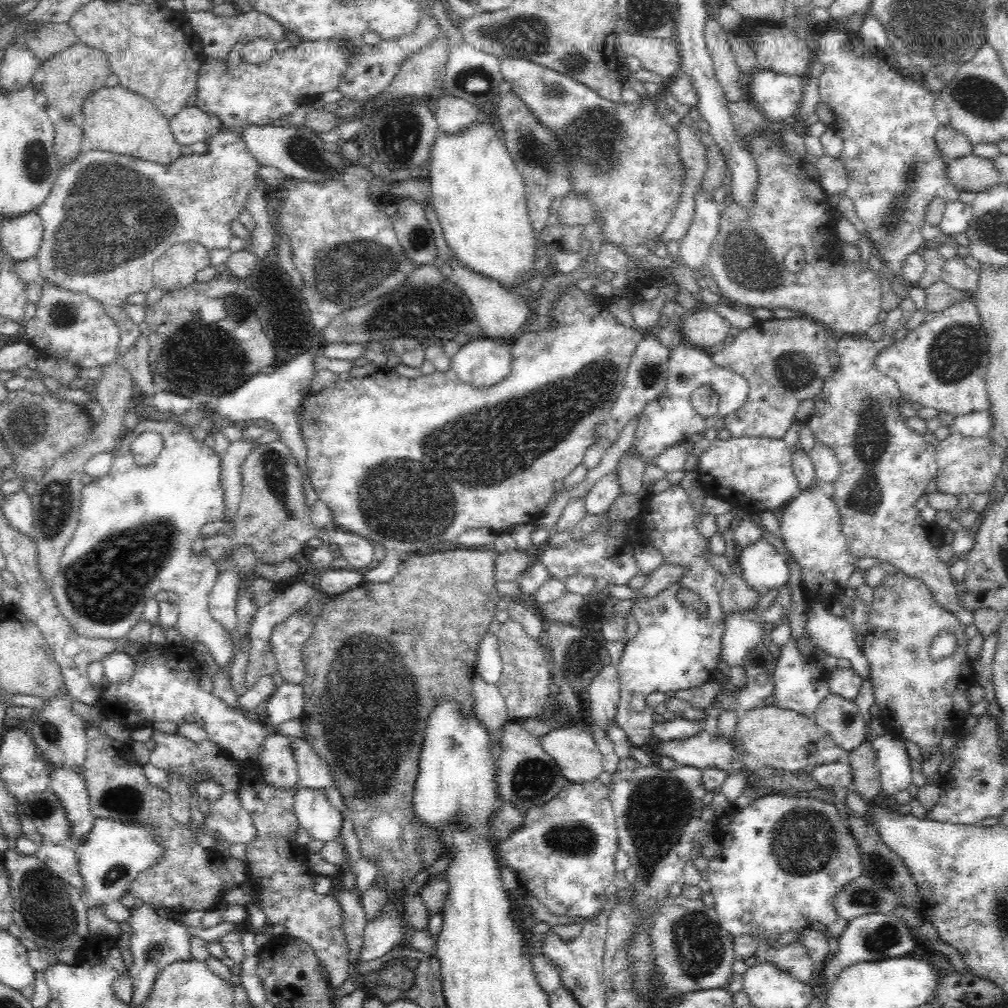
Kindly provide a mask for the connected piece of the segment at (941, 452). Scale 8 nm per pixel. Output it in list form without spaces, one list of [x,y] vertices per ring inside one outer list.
[[[950,433],[944,440],[935,441],[935,461],[938,470],[934,484],[941,493],[959,496],[966,494],[972,499],[976,494],[989,494],[998,484],[998,477],[1004,473],[1002,449],[986,437],[968,438]]]

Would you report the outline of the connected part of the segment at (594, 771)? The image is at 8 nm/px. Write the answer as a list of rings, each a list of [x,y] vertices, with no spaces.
[[[582,724],[554,730],[541,738],[542,749],[555,760],[562,774],[572,783],[589,783],[598,779],[603,771],[603,756],[598,750],[593,735]]]

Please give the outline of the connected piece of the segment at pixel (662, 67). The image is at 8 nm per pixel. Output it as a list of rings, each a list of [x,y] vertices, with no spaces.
[[[623,32],[616,39],[615,48],[638,58],[641,68],[666,80],[680,73],[681,56],[674,38],[657,39]]]

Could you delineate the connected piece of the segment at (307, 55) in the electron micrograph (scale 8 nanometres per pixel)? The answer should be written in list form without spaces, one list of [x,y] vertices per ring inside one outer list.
[[[334,39],[320,41],[298,41],[293,43],[288,52],[276,54],[274,58],[259,65],[240,64],[233,71],[228,71],[226,63],[212,63],[210,59],[195,67],[193,85],[197,85],[196,107],[203,112],[218,117],[222,125],[228,127],[265,126],[271,122],[279,123],[280,118],[294,113],[302,105],[310,105],[312,101],[320,97],[324,92],[336,90],[340,84],[340,78],[344,76],[348,66],[348,53],[342,45],[338,45]]]

